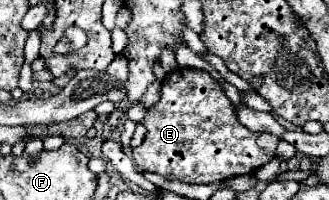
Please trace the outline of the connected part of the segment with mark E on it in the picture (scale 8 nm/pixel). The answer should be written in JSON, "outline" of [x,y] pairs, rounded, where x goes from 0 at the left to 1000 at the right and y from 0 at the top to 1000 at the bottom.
{"outline":[[[547,335],[492,415],[486,505],[432,595],[450,665],[401,785],[426,855],[474,865],[517,905],[650,915],[711,875],[772,865],[839,785],[845,685],[772,665],[723,595],[711,525],[620,345]]]}

